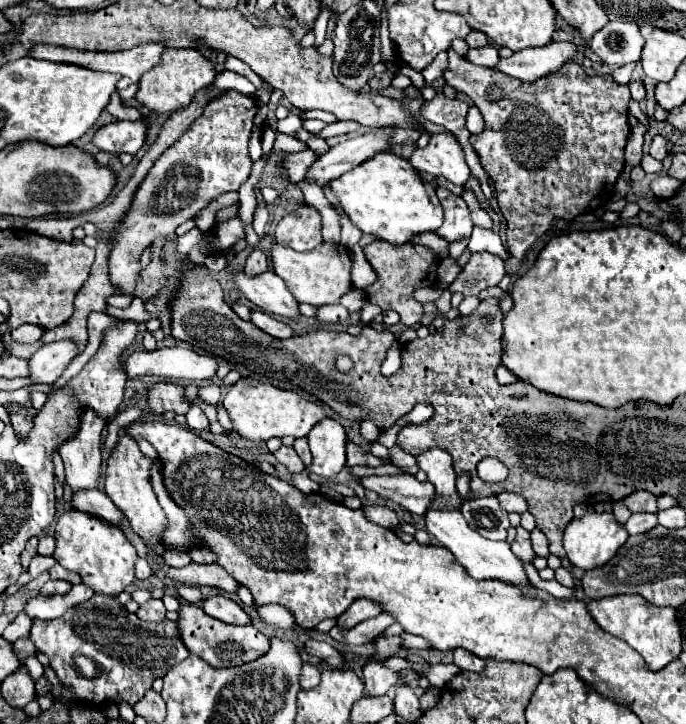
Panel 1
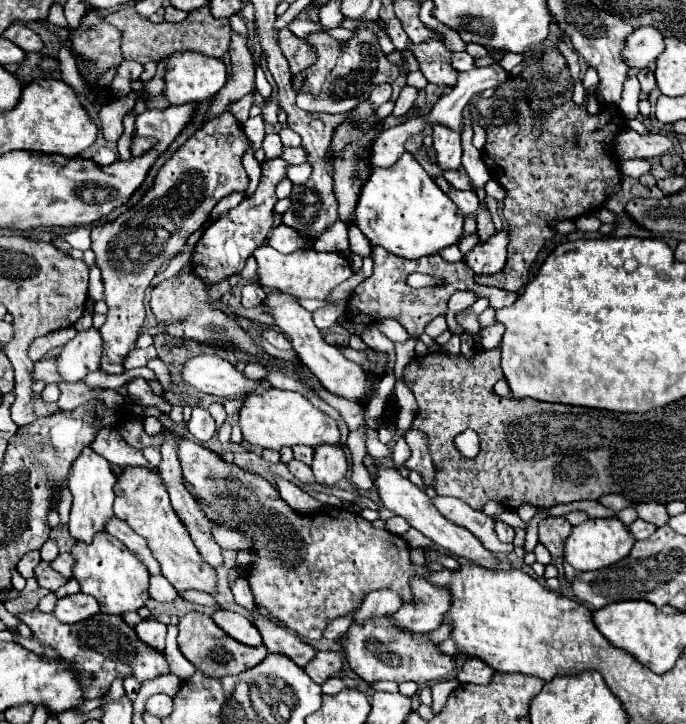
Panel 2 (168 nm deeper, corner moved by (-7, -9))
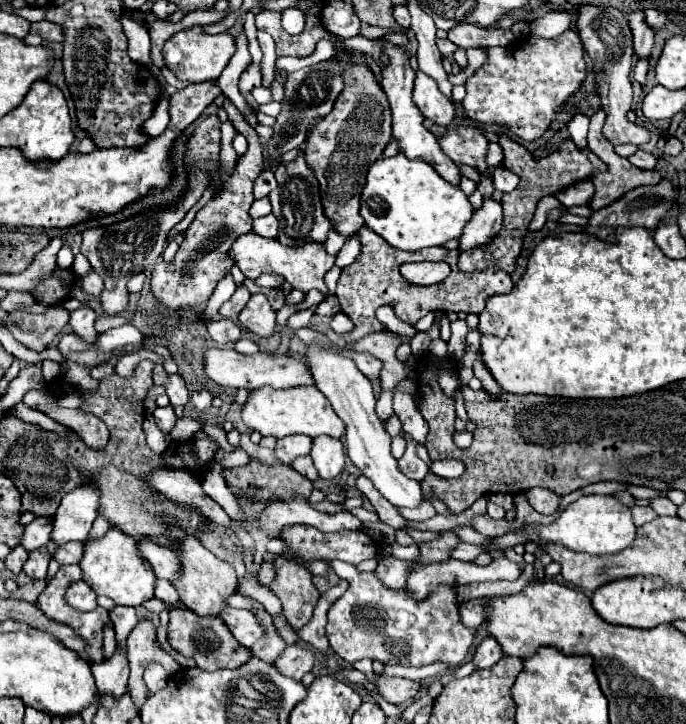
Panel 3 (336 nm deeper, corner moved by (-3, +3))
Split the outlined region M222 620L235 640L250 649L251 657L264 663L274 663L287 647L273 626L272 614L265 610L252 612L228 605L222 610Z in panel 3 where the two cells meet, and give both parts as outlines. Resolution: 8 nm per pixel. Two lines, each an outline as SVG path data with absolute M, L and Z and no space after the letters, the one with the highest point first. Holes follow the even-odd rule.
M228 605L222 610L222 620L235 640L244 648L250 649L254 647L259 639L266 636L266 626L256 616L255 612L246 609L239 610Z
M265 610L256 611L255 614L266 626L266 636L259 639L258 643L255 643L254 647L250 648L251 657L262 660L262 662L267 664L274 663L276 657L279 657L283 649L287 647L287 644L277 634L272 622L272 614Z

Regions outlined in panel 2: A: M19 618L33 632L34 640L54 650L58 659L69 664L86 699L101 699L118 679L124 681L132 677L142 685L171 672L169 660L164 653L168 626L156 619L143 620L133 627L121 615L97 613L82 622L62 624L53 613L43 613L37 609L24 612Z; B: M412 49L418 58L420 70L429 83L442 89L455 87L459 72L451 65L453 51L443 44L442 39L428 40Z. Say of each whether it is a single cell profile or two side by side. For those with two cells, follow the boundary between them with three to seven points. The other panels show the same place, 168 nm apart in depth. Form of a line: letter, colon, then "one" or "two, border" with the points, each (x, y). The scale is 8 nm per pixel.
A: two, border (134, 627), (136, 634), (145, 643), (163, 651)
B: one

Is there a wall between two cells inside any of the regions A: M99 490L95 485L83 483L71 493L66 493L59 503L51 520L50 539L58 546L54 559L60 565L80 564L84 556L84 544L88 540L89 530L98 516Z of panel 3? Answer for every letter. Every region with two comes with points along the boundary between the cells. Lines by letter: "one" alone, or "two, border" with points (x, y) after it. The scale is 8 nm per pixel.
A: two, border (85, 541), (71, 540), (58, 547)

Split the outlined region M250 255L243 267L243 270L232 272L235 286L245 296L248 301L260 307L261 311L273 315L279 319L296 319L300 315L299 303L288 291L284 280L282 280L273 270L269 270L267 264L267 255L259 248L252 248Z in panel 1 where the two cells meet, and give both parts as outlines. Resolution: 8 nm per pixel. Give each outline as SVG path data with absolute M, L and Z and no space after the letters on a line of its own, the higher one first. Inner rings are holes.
M252 248L250 255L243 267L244 272L248 276L255 276L269 270L267 264L267 255L259 248Z
M244 270L232 274L236 288L264 313L279 319L296 319L300 315L298 301L273 270L255 276L246 275Z

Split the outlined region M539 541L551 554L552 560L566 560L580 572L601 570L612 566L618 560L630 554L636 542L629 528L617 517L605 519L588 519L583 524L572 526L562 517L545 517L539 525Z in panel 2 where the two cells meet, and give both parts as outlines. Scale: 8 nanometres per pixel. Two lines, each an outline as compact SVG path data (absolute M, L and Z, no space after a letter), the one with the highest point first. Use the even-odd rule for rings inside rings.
M545 517L539 525L539 541L551 554L552 560L564 561L565 541L571 537L574 526L562 517Z
M617 517L605 519L588 519L583 524L578 524L571 531L571 537L565 541L564 560L569 563L573 568L580 572L601 570L606 566L612 566L618 560L625 558L630 554L636 542L635 536L629 528Z

